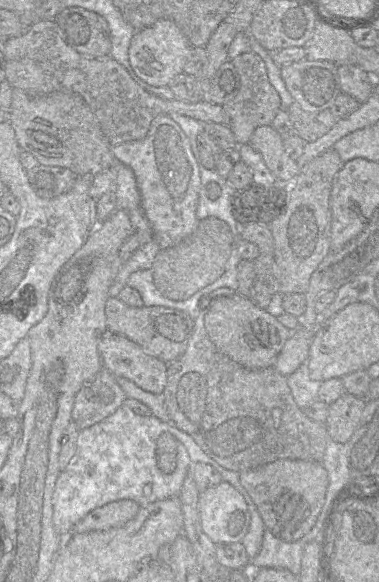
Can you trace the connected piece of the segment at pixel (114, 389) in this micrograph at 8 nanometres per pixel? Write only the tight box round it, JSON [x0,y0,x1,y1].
[72,368,126,430]

